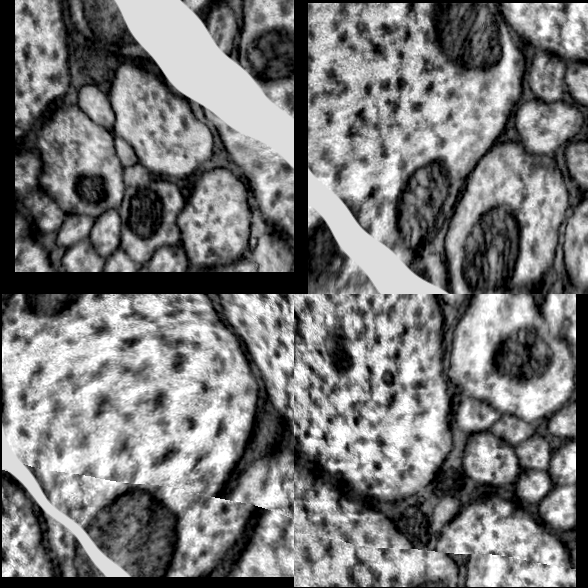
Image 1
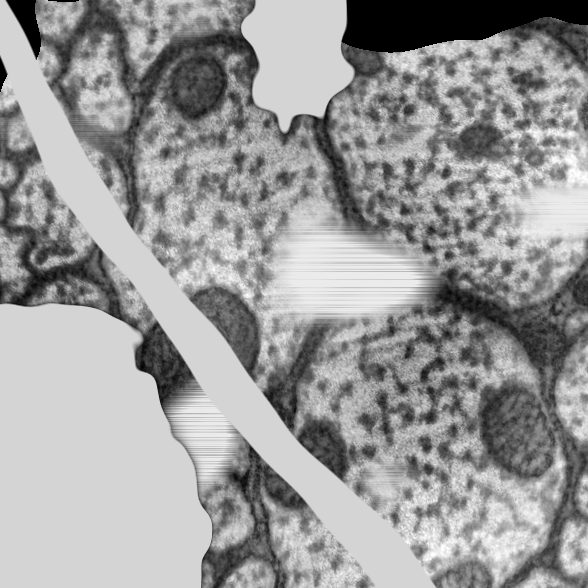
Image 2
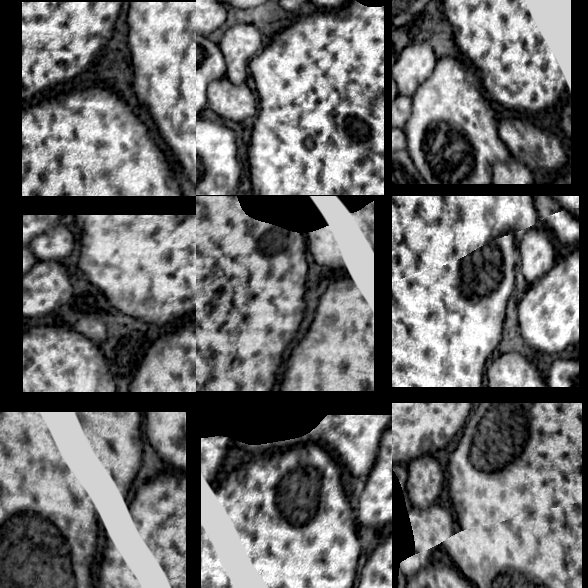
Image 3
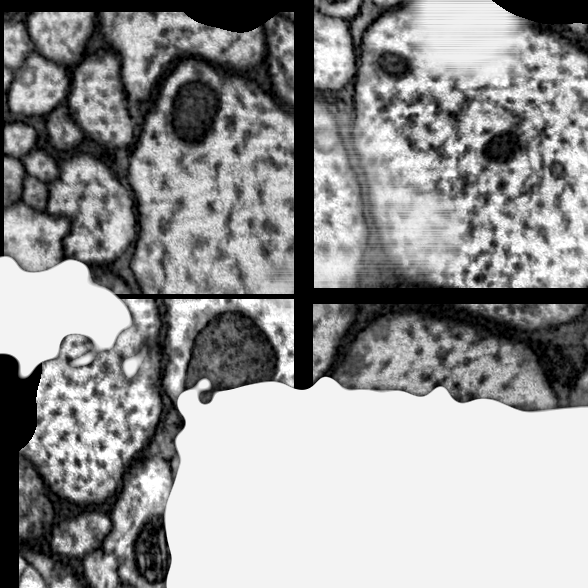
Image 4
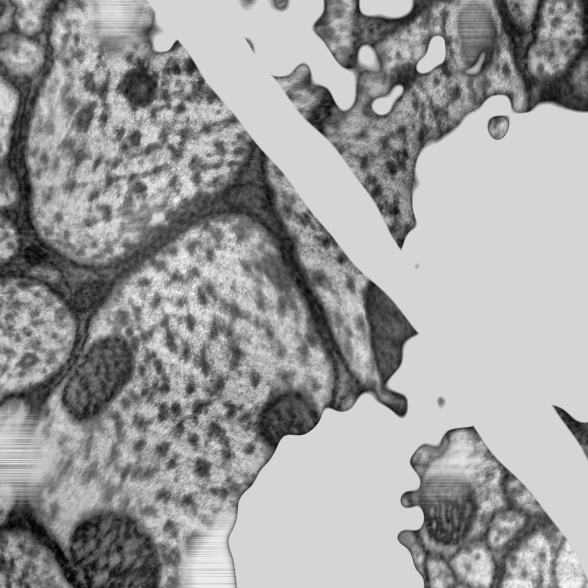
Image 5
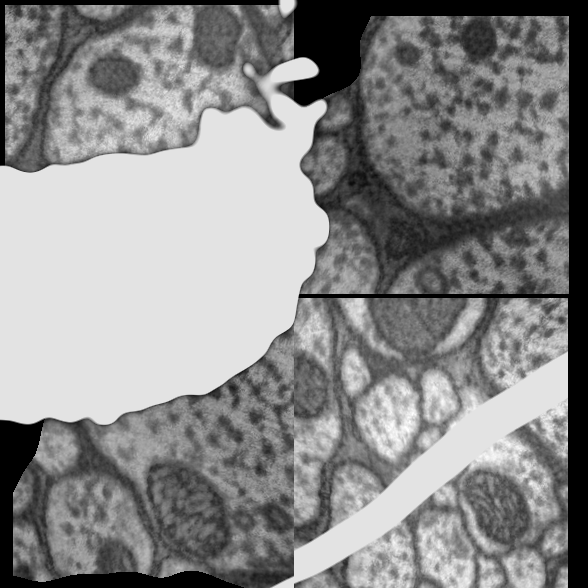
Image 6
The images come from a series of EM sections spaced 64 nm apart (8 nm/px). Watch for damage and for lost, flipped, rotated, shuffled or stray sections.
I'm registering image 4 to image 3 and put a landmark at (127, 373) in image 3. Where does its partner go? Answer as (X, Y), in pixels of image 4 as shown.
(558, 377)

